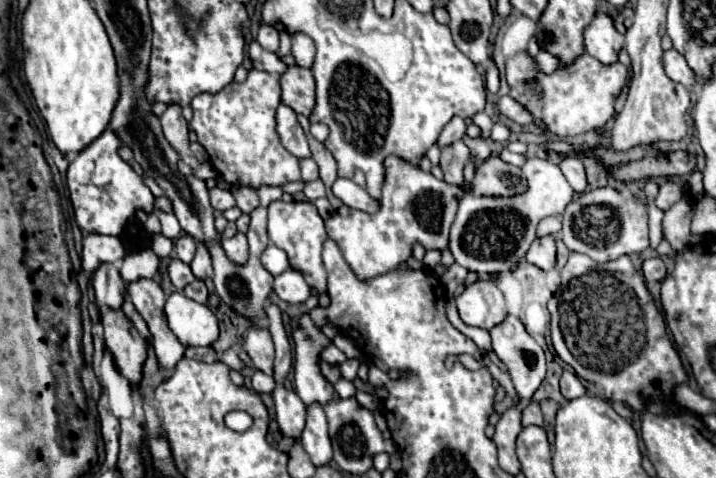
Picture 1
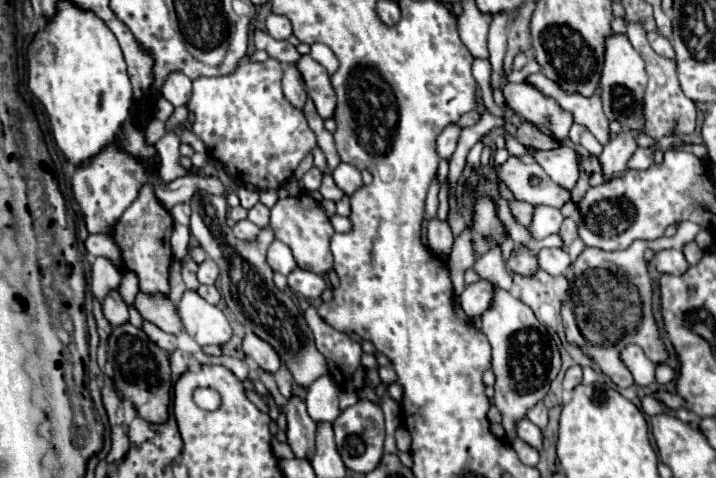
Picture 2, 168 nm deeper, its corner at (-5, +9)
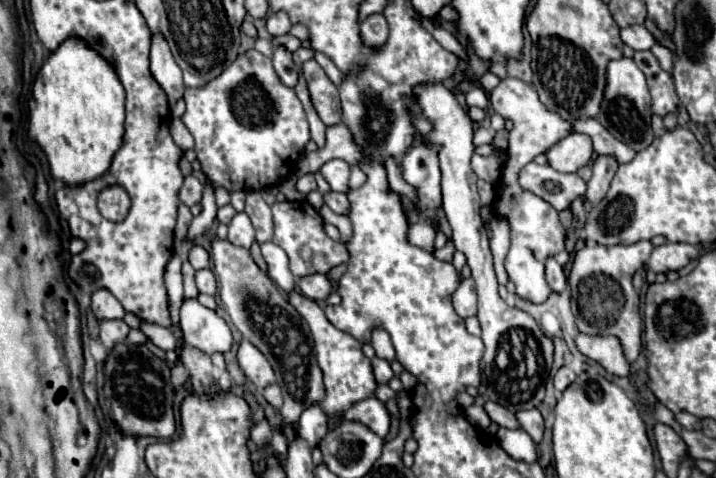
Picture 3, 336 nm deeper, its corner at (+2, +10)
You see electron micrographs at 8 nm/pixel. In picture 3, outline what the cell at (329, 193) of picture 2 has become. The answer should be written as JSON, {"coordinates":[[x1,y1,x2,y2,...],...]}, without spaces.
{"coordinates":[[325,192,323,194,323,202,337,214,347,214,349,210,349,202,347,202,347,196,341,194,341,192]]}

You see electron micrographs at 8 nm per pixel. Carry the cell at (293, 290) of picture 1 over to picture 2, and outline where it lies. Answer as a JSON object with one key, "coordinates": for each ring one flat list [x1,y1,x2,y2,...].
{"coordinates":[[294,269,288,275,288,287,294,293,300,293,308,299,316,299,322,295,322,291,326,289,326,279,322,275,316,275,312,271,304,271,304,269]]}

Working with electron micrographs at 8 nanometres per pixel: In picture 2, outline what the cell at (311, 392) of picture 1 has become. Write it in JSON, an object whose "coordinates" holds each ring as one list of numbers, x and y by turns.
{"coordinates":[[328,375,316,379,316,383,312,383,312,387,308,389,308,395,304,399,308,415,316,423,332,423,340,415,338,393,340,393,340,389,332,383,332,379]]}

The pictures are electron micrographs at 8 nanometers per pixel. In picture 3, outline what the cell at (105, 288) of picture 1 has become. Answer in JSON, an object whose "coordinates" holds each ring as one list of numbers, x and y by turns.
{"coordinates":[[105,320,101,322,101,340,107,346,107,350,111,350,117,342,123,342,127,338,129,326,123,320]]}

